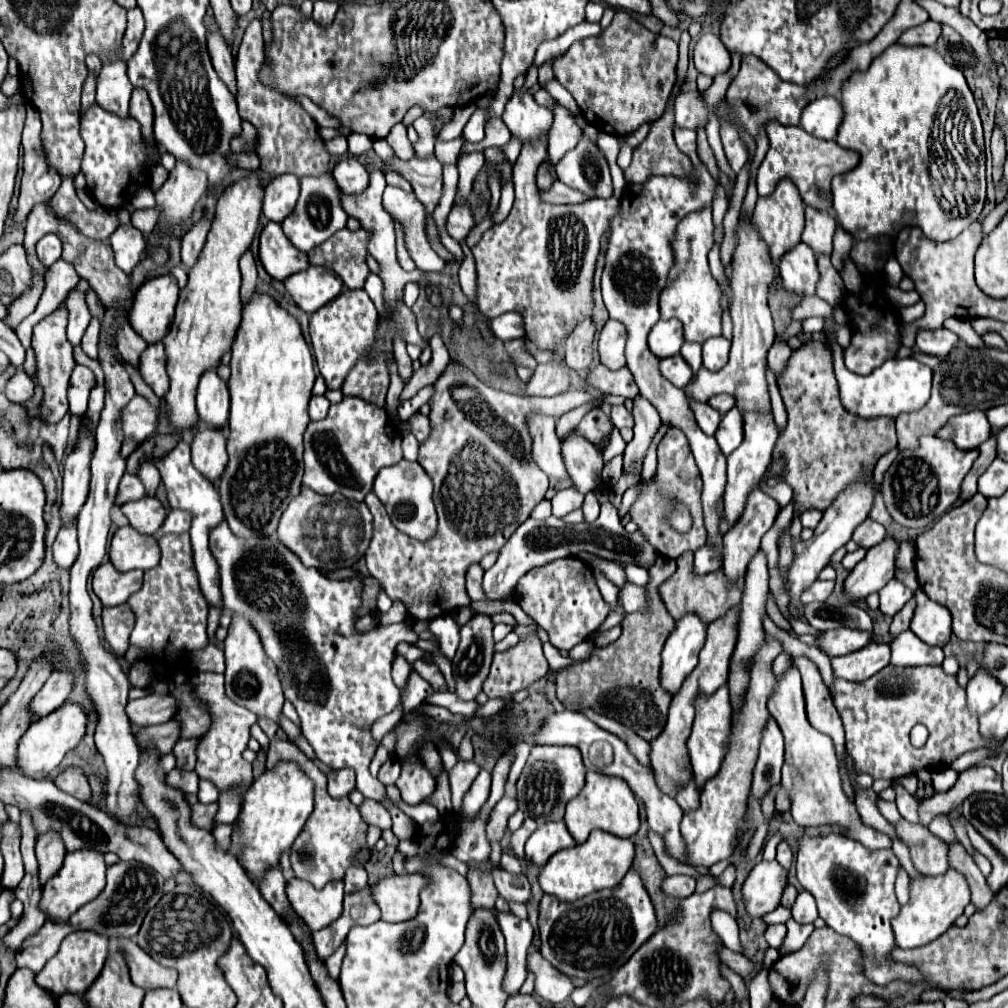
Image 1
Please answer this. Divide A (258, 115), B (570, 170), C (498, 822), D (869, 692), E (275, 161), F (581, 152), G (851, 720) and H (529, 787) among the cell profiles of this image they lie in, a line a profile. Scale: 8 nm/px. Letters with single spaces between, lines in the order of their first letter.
A E
B F
C
D G
H

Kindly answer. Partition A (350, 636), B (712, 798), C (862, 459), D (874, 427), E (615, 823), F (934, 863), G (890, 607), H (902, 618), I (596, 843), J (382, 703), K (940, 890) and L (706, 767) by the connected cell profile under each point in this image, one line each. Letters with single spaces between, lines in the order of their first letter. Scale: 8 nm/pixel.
A J
B
C D
E
F
G
H
I
K
L

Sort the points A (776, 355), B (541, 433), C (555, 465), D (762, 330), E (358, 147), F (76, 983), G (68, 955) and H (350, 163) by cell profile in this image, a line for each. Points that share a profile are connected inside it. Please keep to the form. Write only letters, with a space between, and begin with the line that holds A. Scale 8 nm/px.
A
B C
D
E
F G
H

